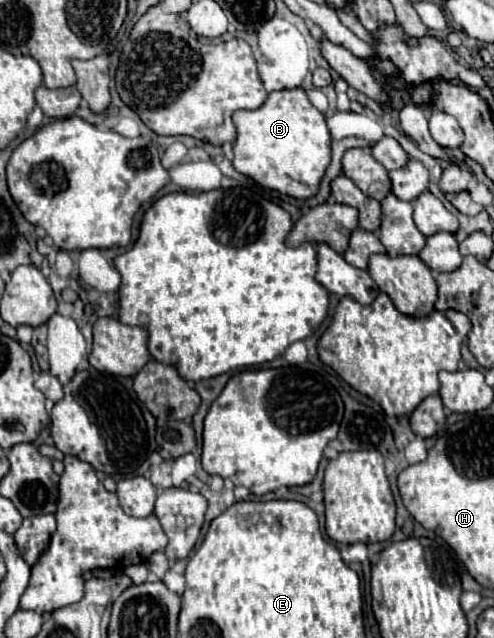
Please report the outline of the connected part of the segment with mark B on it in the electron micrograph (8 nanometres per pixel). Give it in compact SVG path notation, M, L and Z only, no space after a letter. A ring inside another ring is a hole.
M279 90L271 92L263 106L255 110L237 110L233 114L233 122L237 126L237 140L233 144L233 166L237 172L253 178L265 188L277 190L281 194L293 198L313 198L319 190L321 178L331 162L331 134L325 124L325 116L309 102L305 90Z

